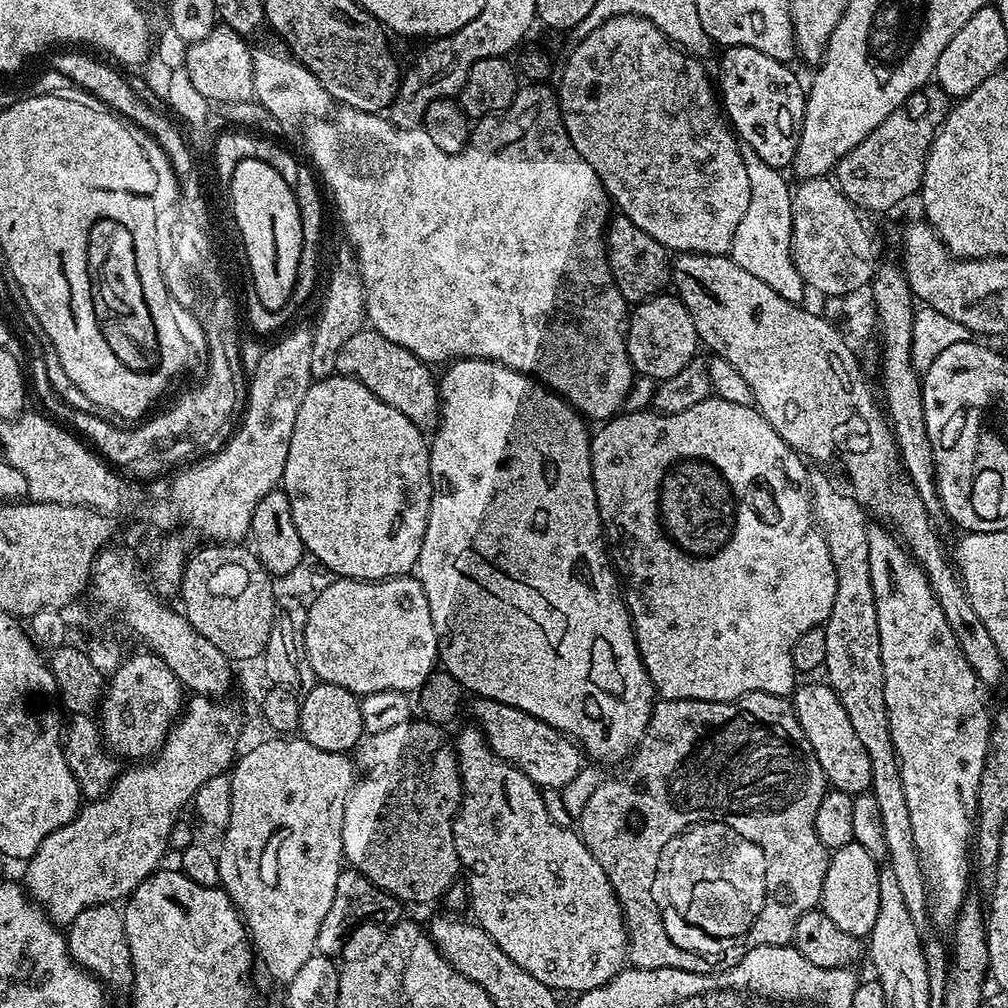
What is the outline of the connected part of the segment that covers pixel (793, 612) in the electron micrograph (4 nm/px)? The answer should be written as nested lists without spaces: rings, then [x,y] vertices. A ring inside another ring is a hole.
[[[715,394],[708,399],[698,402],[698,406],[690,406],[690,410],[682,410],[682,414],[672,414],[665,416],[655,410],[645,410],[638,412],[625,411],[615,418],[607,421],[600,433],[592,436],[592,477],[594,478],[594,494],[598,498],[598,510],[600,511],[600,521],[604,523],[606,540],[614,549],[614,560],[626,581],[627,596],[626,603],[628,611],[632,614],[632,627],[636,629],[636,645],[640,651],[640,657],[644,663],[644,668],[648,672],[648,677],[652,679],[652,687],[663,699],[666,700],[709,700],[710,702],[726,702],[727,700],[739,700],[742,696],[748,696],[752,692],[765,692],[771,696],[782,696],[785,698],[793,695],[798,684],[798,673],[796,667],[792,665],[792,651],[798,638],[806,634],[806,630],[812,627],[821,627],[827,621],[830,610],[834,606],[834,596],[836,594],[836,571],[832,565],[832,558],[824,535],[814,519],[812,510],[812,498],[808,486],[808,468],[802,459],[801,453],[793,450],[770,422],[753,405],[738,406],[738,402],[726,402],[719,400]]]

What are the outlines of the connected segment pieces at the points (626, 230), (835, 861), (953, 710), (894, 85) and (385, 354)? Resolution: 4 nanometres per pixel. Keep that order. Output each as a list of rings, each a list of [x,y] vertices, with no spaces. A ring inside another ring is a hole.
[[[622,214],[613,215],[605,231],[608,265],[625,303],[635,306],[659,295],[671,281],[672,260],[669,251],[657,239]]]
[[[858,843],[847,844],[831,853],[820,904],[834,926],[851,936],[870,936],[879,912],[879,872],[878,860]]]
[[[872,526],[868,529],[870,542],[870,582],[874,586],[874,606],[878,614],[878,642],[882,650],[882,674],[884,675],[884,697],[888,711],[888,725],[892,735],[892,745],[896,751],[896,759],[900,761],[902,784],[906,790],[906,804],[910,806],[910,826],[914,830],[914,842],[920,851],[920,863],[924,865],[924,878],[928,882],[930,893],[930,920],[940,928],[951,929],[959,918],[960,908],[969,897],[970,877],[974,872],[974,825],[976,823],[976,803],[980,797],[980,779],[984,773],[984,764],[988,760],[988,745],[992,742],[993,717],[988,716],[984,704],[980,701],[981,685],[976,679],[970,662],[966,662],[966,654],[962,654],[962,646],[958,646],[958,638],[954,638],[954,630],[950,630],[950,622],[946,622],[946,614],[942,614],[942,606],[934,594],[924,568],[912,557],[911,552],[887,527]]]
[[[847,5],[840,22],[842,26],[830,34],[824,59],[813,71],[817,72],[806,90],[803,128],[798,150],[790,165],[791,173],[793,171],[799,181],[831,173],[841,158],[904,105],[910,95],[933,79],[924,72],[924,64],[908,64],[908,68],[901,64],[893,76],[876,79],[873,69],[868,69],[863,52],[863,24],[867,22],[864,7]],[[900,72],[908,72],[904,80],[912,80],[912,84],[904,84],[904,80],[900,80]]]
[[[371,330],[360,331],[340,350],[336,360],[336,372],[362,382],[386,406],[394,406],[398,414],[406,414],[414,426],[432,430],[440,423],[440,389],[433,369],[419,360],[410,350],[382,338],[382,334]]]

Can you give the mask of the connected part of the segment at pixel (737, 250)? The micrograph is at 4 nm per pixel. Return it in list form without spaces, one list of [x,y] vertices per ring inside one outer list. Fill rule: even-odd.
[[[740,144],[742,162],[746,166],[746,178],[750,181],[750,206],[746,206],[746,215],[742,222],[738,222],[738,230],[734,230],[734,242],[732,243],[731,257],[742,270],[747,270],[749,274],[754,274],[754,278],[766,282],[774,294],[782,294],[791,304],[800,304],[803,301],[806,285],[802,274],[794,266],[792,257],[792,193],[793,189],[788,188],[788,180],[785,173],[774,166],[766,166],[758,154],[754,154],[754,149],[749,144]]]

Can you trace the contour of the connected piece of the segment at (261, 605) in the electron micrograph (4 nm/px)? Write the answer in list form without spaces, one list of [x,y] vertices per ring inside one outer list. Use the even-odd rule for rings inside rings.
[[[204,546],[196,553],[189,555],[184,565],[183,578],[178,589],[182,594],[182,611],[191,626],[208,639],[229,661],[252,660],[263,657],[264,647],[271,638],[271,630],[276,621],[277,593],[271,573],[266,571],[255,551],[244,546]]]

